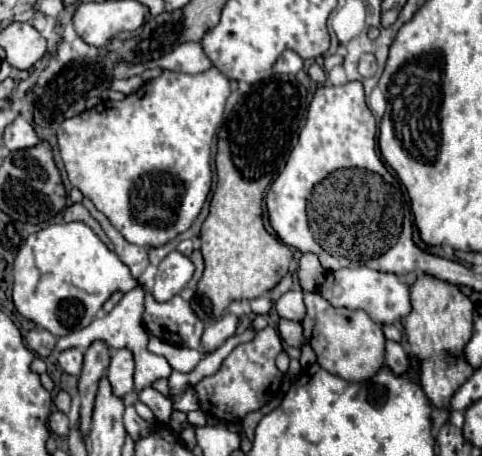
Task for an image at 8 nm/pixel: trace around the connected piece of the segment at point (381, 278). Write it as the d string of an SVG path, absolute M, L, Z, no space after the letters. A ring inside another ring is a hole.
M366 266L344 268L326 274L324 286L318 290L332 306L364 310L376 324L394 324L402 320L410 312L410 290L408 286L394 274L384 274Z

